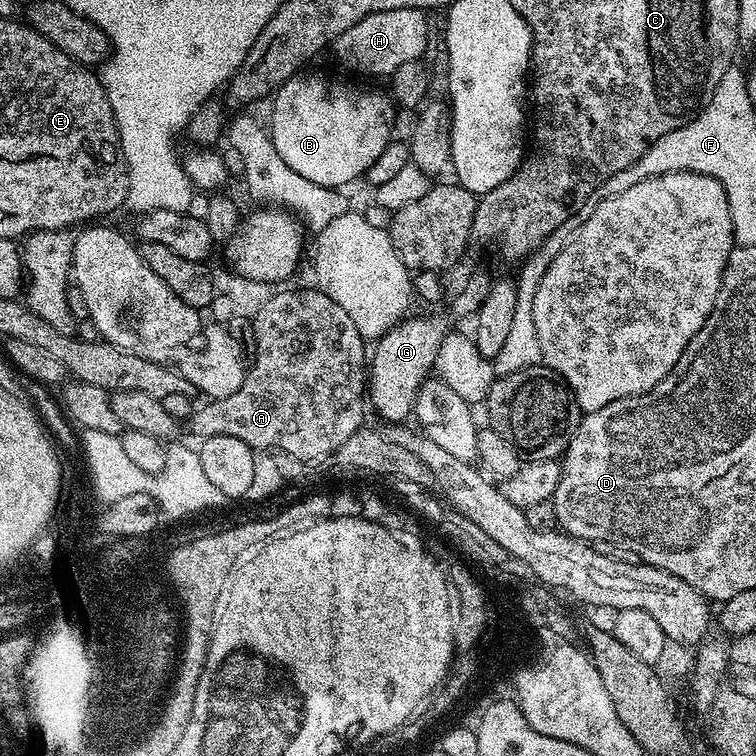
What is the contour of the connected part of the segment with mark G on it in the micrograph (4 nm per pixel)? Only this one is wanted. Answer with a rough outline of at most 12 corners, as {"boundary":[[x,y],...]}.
{"boundary":[[442,316],[399,321],[375,343],[368,398],[413,413],[449,335]]}

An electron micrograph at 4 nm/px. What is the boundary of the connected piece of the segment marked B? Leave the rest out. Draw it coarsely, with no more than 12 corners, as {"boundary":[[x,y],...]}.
{"boundary":[[291,76],[270,133],[290,169],[336,188],[392,140],[387,91]]}

